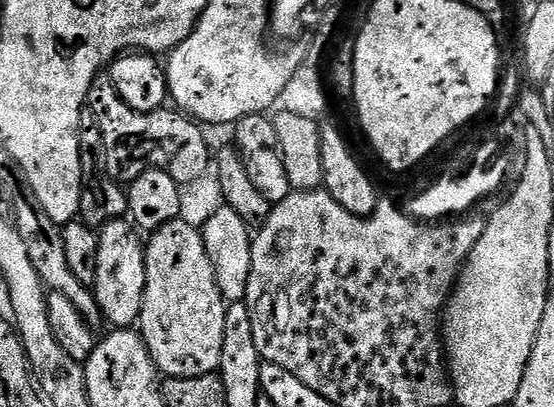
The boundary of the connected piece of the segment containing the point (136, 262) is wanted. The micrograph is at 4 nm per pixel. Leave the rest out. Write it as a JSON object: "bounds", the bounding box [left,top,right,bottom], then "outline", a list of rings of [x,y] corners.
{"bounds":[91,218,145,329],"outline":[[[128,218],[116,219],[100,228],[98,239],[98,265],[94,283],[91,286],[94,297],[101,310],[102,320],[113,329],[129,329],[141,318],[145,300],[145,243],[138,228]]]}

